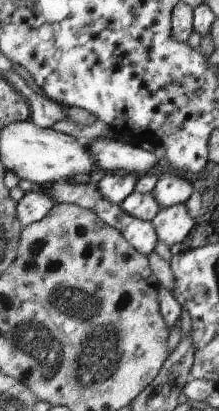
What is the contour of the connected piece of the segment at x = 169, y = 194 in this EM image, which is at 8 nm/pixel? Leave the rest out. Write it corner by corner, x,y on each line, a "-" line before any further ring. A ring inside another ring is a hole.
165,172
159,177
152,194
158,200
160,207
185,204
195,188
184,177
171,172

